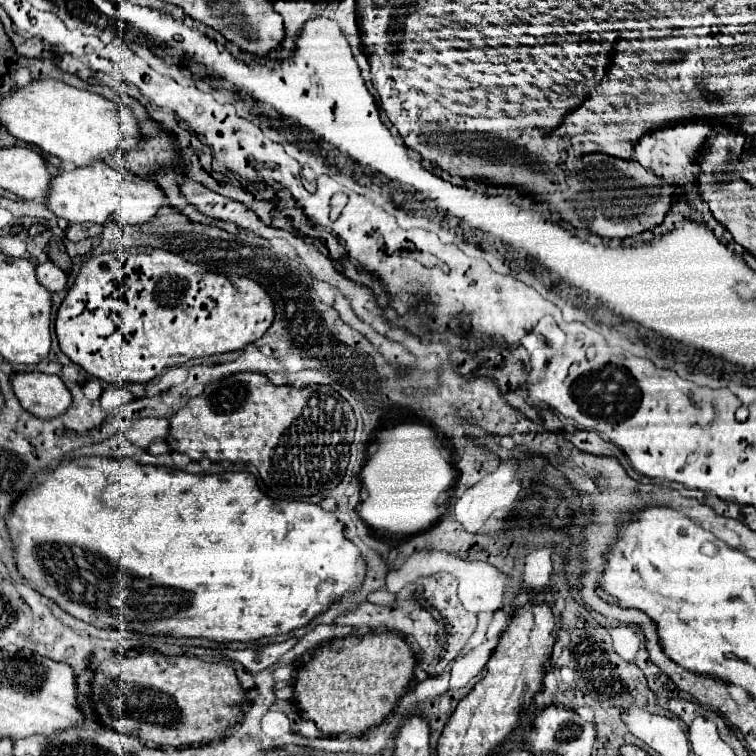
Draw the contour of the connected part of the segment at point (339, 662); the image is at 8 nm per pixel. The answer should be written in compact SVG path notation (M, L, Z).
M391 631L383 633L367 633L367 635L349 635L343 639L335 639L317 647L311 653L311 659L303 663L293 677L293 691L299 713L303 719L311 719L323 735L361 735L373 725L385 721L385 717L395 709L399 697L409 689L413 681L413 665L415 653L405 643L403 637Z

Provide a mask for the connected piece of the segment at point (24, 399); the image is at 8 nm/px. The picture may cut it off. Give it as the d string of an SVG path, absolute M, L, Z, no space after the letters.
M19 371L11 375L9 383L21 401L21 407L37 417L57 417L71 405L69 389L57 375Z

